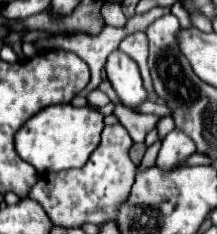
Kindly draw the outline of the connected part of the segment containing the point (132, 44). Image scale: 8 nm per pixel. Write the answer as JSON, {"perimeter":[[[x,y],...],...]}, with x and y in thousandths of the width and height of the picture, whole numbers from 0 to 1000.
{"perimeter":[[[622,137],[604,154],[585,154],[558,188],[548,188],[548,214],[576,222],[585,239],[604,239],[631,274],[641,274],[641,299],[650,299],[650,325],[659,325],[659,359],[668,385],[696,402],[696,325],[687,325],[687,282],[677,282],[677,162],[668,162],[668,137]]]}

